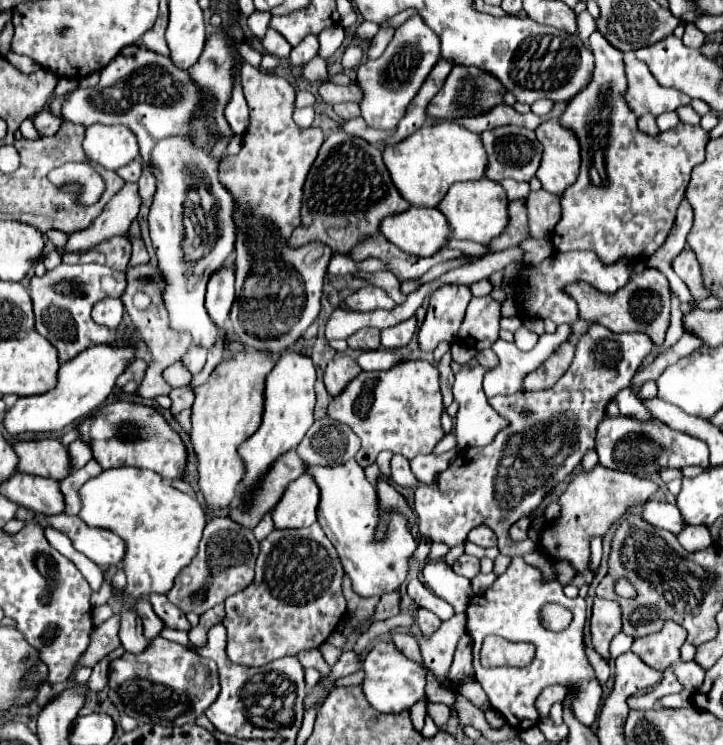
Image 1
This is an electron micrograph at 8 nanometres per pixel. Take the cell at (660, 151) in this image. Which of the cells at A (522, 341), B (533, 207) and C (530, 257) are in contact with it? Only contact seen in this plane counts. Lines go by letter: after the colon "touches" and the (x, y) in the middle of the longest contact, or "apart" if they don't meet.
A: apart
B: touches (560, 217)
C: touches (552, 244)

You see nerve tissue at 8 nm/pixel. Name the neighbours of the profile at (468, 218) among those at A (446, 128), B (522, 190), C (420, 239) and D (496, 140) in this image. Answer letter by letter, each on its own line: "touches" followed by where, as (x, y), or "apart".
A: touches (457, 182)
B: touches (504, 190)
C: touches (447, 219)
D: touches (492, 179)

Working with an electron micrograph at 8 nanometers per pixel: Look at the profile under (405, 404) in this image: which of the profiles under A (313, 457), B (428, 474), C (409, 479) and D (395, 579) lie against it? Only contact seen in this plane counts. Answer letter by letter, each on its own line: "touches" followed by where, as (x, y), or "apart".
A: touches (351, 429)
B: touches (421, 453)
C: touches (401, 455)
D: touches (358, 463)

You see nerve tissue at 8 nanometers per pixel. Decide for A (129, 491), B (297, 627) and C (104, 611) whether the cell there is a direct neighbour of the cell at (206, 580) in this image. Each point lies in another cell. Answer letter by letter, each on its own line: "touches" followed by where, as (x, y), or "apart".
A: touches (192, 559)
B: touches (253, 575)
C: apart

